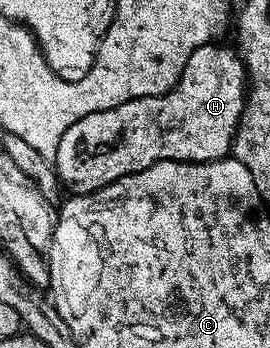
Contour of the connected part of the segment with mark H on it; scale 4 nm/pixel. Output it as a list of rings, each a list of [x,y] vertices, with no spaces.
[[[222,42],[200,46],[200,50],[196,50],[196,54],[192,54],[192,58],[188,58],[188,66],[184,66],[184,74],[180,74],[178,84],[172,90],[165,92],[164,95],[136,98],[135,100],[124,102],[120,106],[112,106],[112,110],[88,114],[84,118],[80,118],[80,122],[72,122],[72,126],[68,126],[68,130],[64,130],[64,138],[60,138],[60,146],[56,150],[52,161],[54,169],[61,180],[61,187],[70,194],[95,192],[104,186],[108,186],[112,182],[116,182],[120,178],[131,176],[140,170],[148,170],[148,166],[152,166],[156,162],[164,162],[165,160],[186,160],[189,164],[199,164],[200,162],[208,162],[209,160],[227,159],[227,157],[231,155],[234,147],[234,135],[236,134],[238,123],[242,117],[242,111],[246,105],[247,91],[248,81],[246,78],[246,68],[242,65],[241,56],[238,55],[233,47],[225,48]]]

